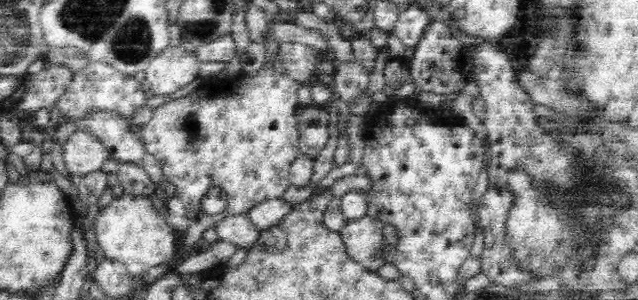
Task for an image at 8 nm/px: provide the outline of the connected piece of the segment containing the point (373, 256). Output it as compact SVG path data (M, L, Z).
M365 216L344 222L337 230L344 255L366 270L385 264L381 257L384 247L382 231L380 225Z

